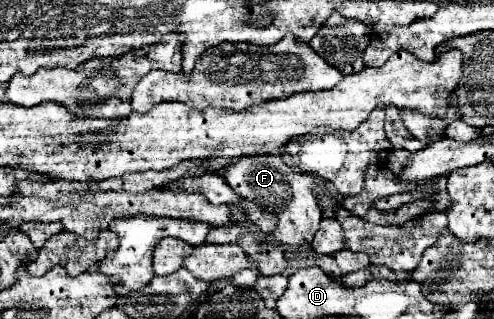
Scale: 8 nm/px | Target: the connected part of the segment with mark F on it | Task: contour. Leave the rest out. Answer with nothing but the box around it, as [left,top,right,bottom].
[223,156,321,248]

